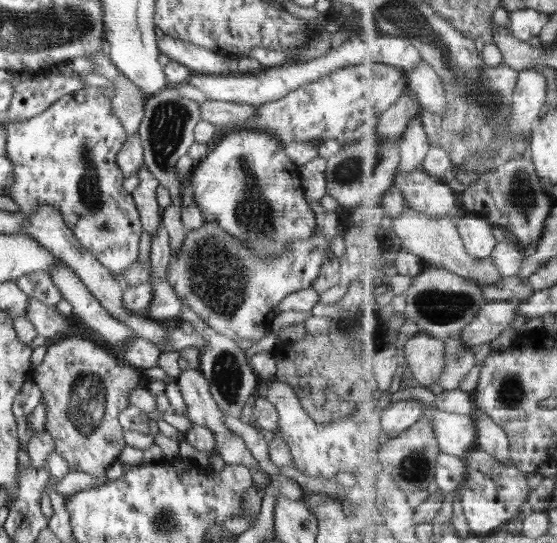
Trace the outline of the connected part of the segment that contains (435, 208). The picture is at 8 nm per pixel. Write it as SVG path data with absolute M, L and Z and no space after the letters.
M425 168L408 173L400 170L396 185L407 195L411 207L428 212L432 217L454 215L458 210L457 191Z

